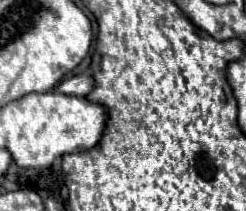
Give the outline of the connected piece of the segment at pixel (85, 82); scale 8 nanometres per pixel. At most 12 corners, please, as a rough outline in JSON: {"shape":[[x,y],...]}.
{"shape":[[90,75],[60,81],[56,91],[86,97],[94,81]]}

